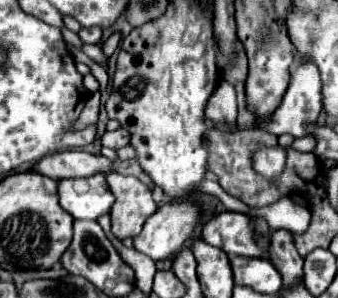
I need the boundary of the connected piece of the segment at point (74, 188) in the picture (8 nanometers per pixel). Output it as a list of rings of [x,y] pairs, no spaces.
[[[105,175],[59,181],[59,203],[75,219],[97,221],[101,215],[109,215],[113,201]]]

